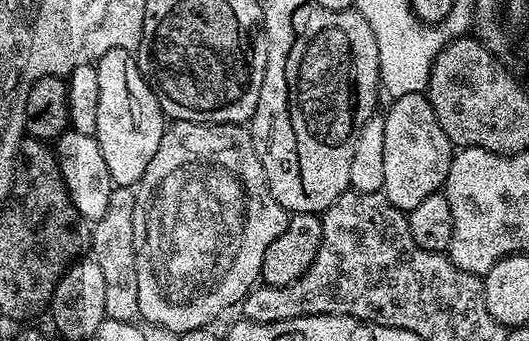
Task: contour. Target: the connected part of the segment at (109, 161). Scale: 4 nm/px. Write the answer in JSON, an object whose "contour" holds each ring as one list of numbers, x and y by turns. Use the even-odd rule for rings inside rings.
{"contour":[[119,49,106,51,95,62,98,71,98,127,96,141,102,147,110,179,116,187,139,185,166,128,166,118,154,91,146,83,135,56]]}

